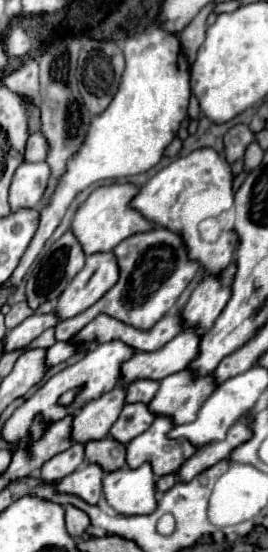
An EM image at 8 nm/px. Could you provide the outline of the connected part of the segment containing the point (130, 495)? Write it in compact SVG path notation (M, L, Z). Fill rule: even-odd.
M148 462L138 468L124 466L104 476L104 496L120 514L152 514L158 506L156 494L156 478Z

